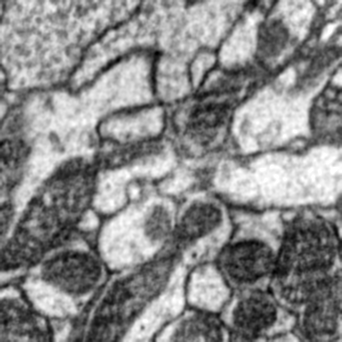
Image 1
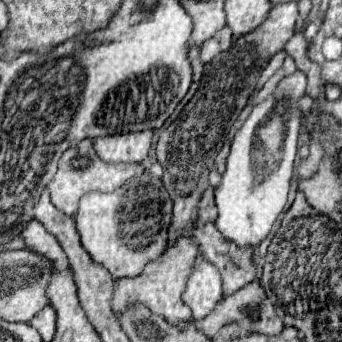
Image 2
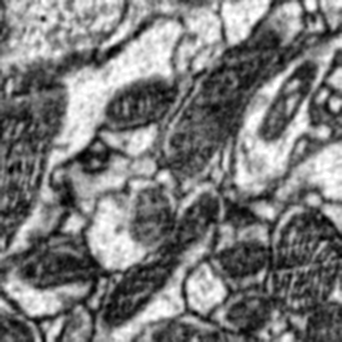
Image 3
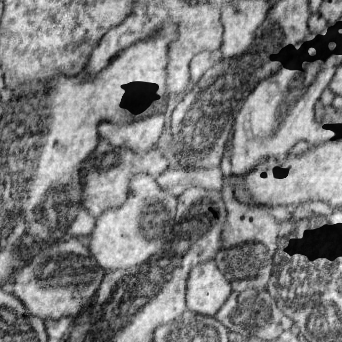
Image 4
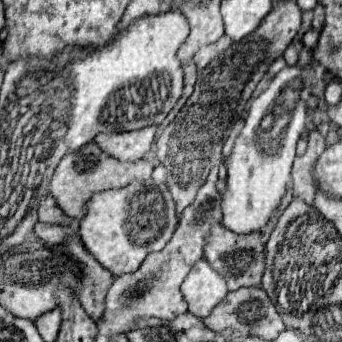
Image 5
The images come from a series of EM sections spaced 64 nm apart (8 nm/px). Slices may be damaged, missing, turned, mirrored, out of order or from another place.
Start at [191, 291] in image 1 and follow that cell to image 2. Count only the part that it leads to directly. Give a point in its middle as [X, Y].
[204, 291]

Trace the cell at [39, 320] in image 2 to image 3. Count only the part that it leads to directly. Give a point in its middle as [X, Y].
[52, 328]

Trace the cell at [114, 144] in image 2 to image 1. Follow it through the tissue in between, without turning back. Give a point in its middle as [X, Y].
[127, 129]

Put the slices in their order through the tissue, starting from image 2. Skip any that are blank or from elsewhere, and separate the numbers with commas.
2, 5, 3, 4, 1

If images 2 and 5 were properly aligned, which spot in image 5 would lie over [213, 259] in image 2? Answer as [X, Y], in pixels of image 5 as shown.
[213, 259]

